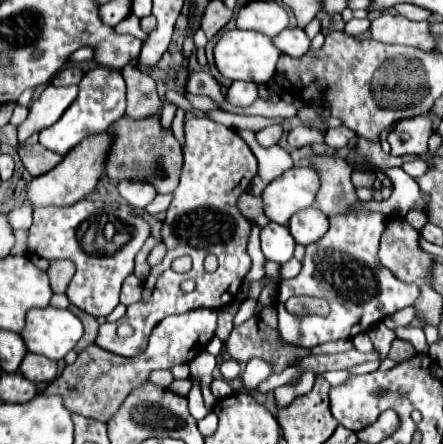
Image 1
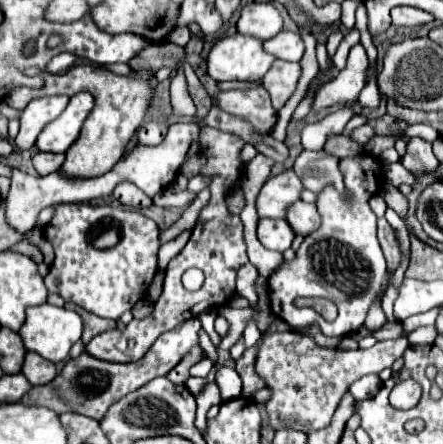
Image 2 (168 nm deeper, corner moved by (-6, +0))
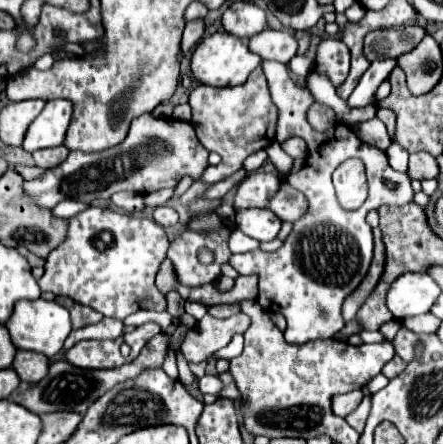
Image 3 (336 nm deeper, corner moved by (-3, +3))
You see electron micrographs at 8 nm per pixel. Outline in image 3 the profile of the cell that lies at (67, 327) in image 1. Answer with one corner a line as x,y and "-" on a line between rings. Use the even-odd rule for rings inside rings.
43,298
19,300
15,304
13,316
7,320
5,326
11,334
13,344
19,350
33,350
33,352
45,354
47,358
53,358
63,350
63,342
71,332
71,316
69,316
69,310
57,302
47,302

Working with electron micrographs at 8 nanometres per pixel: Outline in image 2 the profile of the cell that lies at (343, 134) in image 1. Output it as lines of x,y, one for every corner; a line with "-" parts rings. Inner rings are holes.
366,123
366,125
362,125
362,127
358,127
358,129
354,129
350,137
352,137
352,139
354,139
356,143
360,143
362,147
366,147
366,143
368,143
368,141
370,141
370,139
372,139
374,135
376,135
376,133
374,133
374,129
372,129
372,125
368,125
368,123

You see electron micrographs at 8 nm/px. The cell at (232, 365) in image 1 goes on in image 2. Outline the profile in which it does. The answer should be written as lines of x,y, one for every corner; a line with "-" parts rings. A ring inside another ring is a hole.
220,367
220,369
218,369
218,373
216,373
216,385
220,387
220,397
222,397
222,401
240,397
242,381
240,381
238,373
236,373
232,367

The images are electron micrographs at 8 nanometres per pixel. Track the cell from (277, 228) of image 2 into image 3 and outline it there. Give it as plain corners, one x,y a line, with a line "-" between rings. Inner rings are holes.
251,208
237,212
237,228
259,242
271,242
281,230
281,220
269,208

